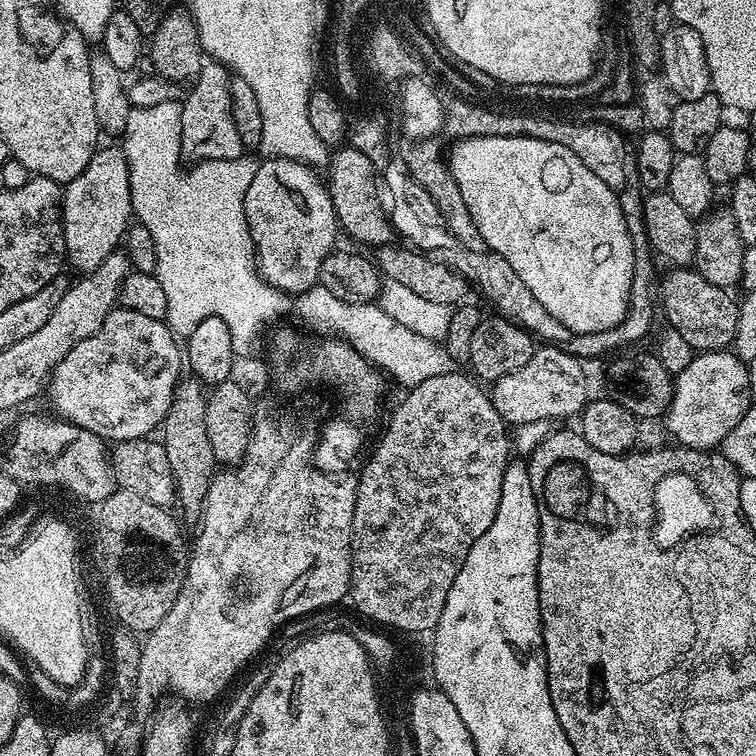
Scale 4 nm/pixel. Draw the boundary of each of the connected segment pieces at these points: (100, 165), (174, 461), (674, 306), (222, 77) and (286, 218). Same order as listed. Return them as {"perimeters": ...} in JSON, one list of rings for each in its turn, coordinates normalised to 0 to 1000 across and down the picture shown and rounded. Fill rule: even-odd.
{"perimeters":[[[[128,194],[114,225],[103,230],[103,235],[94,238],[82,254],[82,290],[85,294],[85,332],[91,351],[97,349],[102,354],[102,361],[115,362],[123,360],[140,340],[149,337],[155,332],[153,321],[165,316],[171,306],[169,290],[176,290],[175,262],[172,259],[172,230],[169,229],[169,216],[163,200],[157,194],[138,196]]],[[[258,500],[239,501],[230,516],[225,542],[214,562],[214,586],[231,630],[234,665],[274,665],[276,646],[284,634],[288,610],[279,594],[278,579],[272,570],[272,537],[275,526],[271,509]]],[[[890,353],[886,358],[889,360],[880,365],[877,361],[870,376],[870,402],[878,406],[878,418],[884,422],[882,433],[897,437],[897,442],[902,442],[902,447],[907,447],[907,452],[913,452],[922,467],[962,462],[970,454],[976,434],[979,403],[975,393],[968,393],[970,388],[964,382],[944,378],[944,373],[934,373],[934,368],[929,368],[929,362],[914,353]]],[[[272,82],[265,89],[254,116],[241,132],[241,188],[238,194],[250,213],[266,212],[308,212],[324,200],[320,183],[315,183],[315,172],[310,167],[307,149],[307,126],[304,114],[308,102],[303,91],[294,85]]],[[[373,206],[351,210],[340,216],[336,241],[325,251],[325,294],[339,327],[339,353],[356,378],[377,389],[396,389],[417,382],[423,369],[423,349],[446,327],[444,279],[434,255],[434,245],[417,233],[409,218],[394,212],[380,212]]]]}

